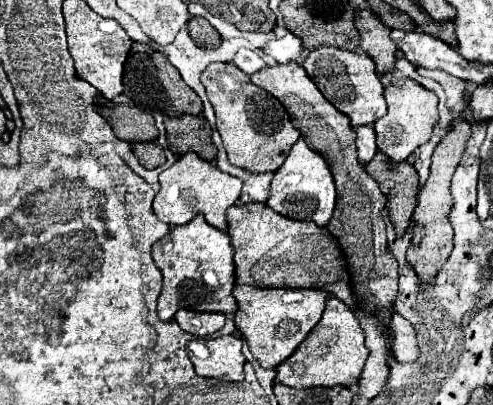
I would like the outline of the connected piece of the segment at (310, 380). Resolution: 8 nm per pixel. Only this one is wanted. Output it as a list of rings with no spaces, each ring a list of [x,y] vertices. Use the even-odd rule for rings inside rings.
[[[330,296],[322,320],[312,328],[308,338],[300,348],[276,368],[276,380],[292,388],[312,388],[312,386],[352,386],[368,358],[368,348],[364,346],[364,332],[358,324],[354,312],[336,296]]]

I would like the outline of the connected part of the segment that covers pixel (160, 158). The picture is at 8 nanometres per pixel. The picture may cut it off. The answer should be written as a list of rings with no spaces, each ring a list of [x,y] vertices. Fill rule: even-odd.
[[[136,142],[132,146],[132,152],[144,168],[158,168],[166,162],[164,150],[158,142]]]

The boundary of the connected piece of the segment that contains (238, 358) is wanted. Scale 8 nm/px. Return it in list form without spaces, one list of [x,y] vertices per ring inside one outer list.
[[[218,336],[218,338],[206,338],[204,344],[210,350],[210,356],[206,360],[196,358],[192,352],[188,352],[196,374],[226,382],[240,382],[244,380],[244,362],[242,356],[242,340],[236,336]]]

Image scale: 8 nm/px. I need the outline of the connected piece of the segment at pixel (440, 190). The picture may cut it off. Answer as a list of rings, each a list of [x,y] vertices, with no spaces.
[[[460,116],[460,120],[454,122],[452,130],[442,138],[442,142],[436,146],[434,156],[432,156],[432,168],[430,168],[430,178],[426,182],[426,186],[420,190],[420,200],[418,206],[414,210],[414,240],[412,246],[408,248],[408,262],[414,266],[414,270],[420,276],[422,284],[428,284],[436,270],[446,262],[446,258],[450,256],[452,250],[452,226],[448,222],[448,212],[452,208],[452,196],[450,196],[450,178],[460,162],[460,156],[464,152],[464,144],[470,136],[470,124],[466,122],[466,116]]]

